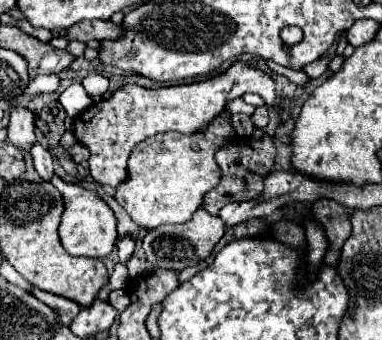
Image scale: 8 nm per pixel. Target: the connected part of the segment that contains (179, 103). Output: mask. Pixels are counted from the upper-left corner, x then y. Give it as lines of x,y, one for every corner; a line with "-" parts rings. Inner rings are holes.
234,61
228,67
228,71
220,73
220,75
216,75
212,79
200,81
200,83
174,85
174,87
162,87
162,89
144,89
144,87
138,87
138,85
126,85
126,87
114,91
114,95
110,99
100,101
100,103
94,103
88,111
84,111
80,117
76,117
74,119
74,135
92,153
90,159
88,159
92,177
100,185
118,187
128,177
128,157
130,157
130,151
142,139
146,139
150,135
156,135
156,133
164,133
164,131
196,133
200,129
204,129
214,117
218,117
232,99
242,97
244,93
258,93
266,101
266,105
276,107
276,113
282,115
282,111
278,111
278,105
276,105
278,103
278,97
276,97
276,91
274,89
276,89
276,85
274,85
274,79
272,79
270,73
264,73
258,67
252,67
250,63
244,63
244,61

